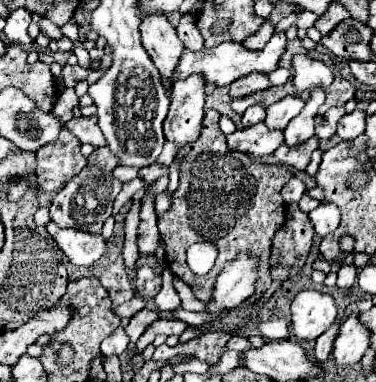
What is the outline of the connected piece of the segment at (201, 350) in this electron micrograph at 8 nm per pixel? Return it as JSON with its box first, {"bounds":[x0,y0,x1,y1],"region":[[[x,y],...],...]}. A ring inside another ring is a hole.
{"bounds":[152,331,230,365],"region":[[[206,331],[202,337],[196,337],[188,342],[179,342],[170,347],[166,343],[155,349],[152,359],[156,361],[167,361],[174,356],[187,355],[196,357],[200,361],[206,361],[208,365],[218,363],[220,355],[224,353],[224,345],[230,339],[224,331]]]}

